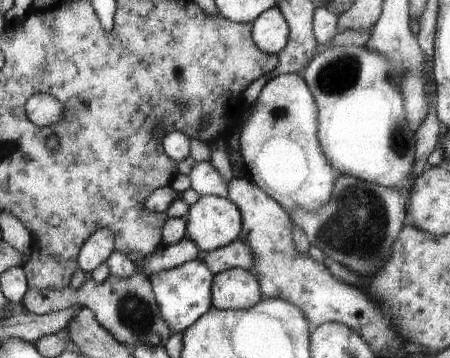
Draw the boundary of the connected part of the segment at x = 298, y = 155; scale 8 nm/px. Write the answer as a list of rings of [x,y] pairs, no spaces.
[[[282,74],[262,88],[251,111],[241,121],[240,150],[246,172],[268,196],[284,209],[301,207],[319,211],[331,200],[334,182],[340,173],[322,153],[318,138],[318,106],[300,74]]]

